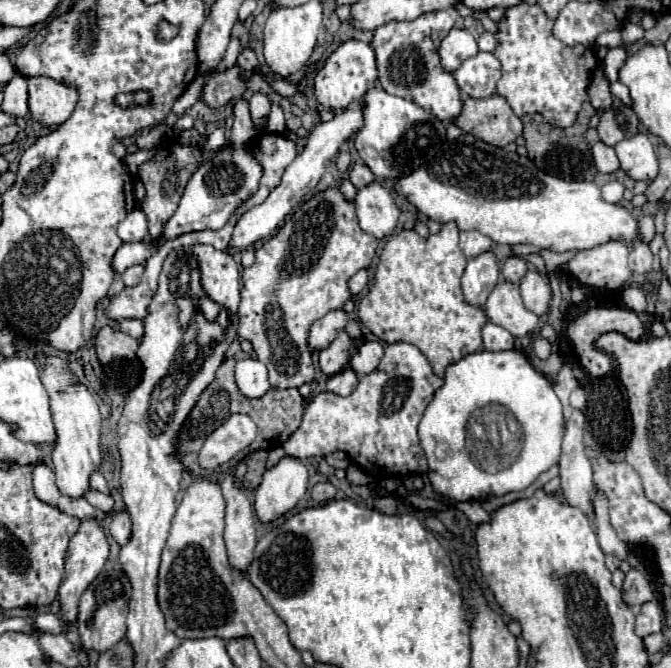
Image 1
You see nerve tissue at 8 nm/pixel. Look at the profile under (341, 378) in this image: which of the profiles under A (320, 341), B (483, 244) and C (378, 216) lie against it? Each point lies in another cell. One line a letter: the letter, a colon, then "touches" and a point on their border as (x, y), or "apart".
A: apart
B: apart
C: apart

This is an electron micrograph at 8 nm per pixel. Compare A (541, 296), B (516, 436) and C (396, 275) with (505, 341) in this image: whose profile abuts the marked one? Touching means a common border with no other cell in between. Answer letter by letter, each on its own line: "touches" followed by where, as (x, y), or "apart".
A: apart
B: touches (497, 350)
C: touches (481, 333)

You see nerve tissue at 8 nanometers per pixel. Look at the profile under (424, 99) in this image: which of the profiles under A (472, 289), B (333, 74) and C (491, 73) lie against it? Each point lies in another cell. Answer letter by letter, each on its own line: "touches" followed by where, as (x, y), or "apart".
A: apart
B: touches (375, 63)
C: touches (458, 86)

